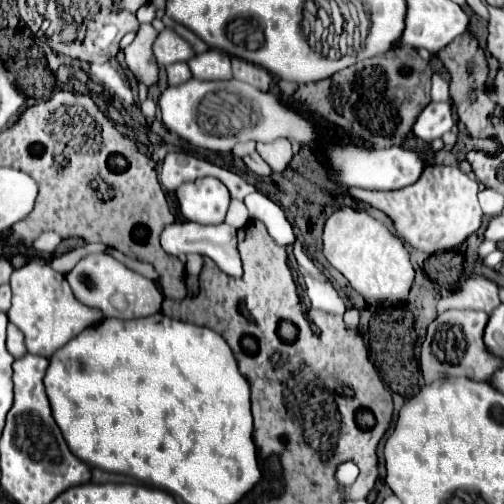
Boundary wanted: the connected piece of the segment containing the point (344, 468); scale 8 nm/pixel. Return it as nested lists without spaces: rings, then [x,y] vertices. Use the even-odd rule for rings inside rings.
[[[343,461],[339,465],[339,485],[341,487],[349,487],[357,479],[357,475],[359,475],[359,469],[353,461]]]

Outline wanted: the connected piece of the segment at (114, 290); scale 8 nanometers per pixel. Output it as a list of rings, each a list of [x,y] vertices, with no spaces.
[[[91,253],[83,257],[67,275],[67,281],[81,299],[81,303],[89,307],[97,307],[105,313],[105,317],[119,317],[119,319],[133,319],[133,317],[149,317],[153,313],[161,311],[163,295],[159,293],[157,285],[149,281],[147,277],[141,277],[139,273],[123,267],[121,261],[113,259],[105,253]]]

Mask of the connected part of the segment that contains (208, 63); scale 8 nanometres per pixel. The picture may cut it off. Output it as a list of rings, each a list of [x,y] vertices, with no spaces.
[[[209,49],[187,61],[195,79],[213,81],[231,77],[231,57],[219,49]]]

